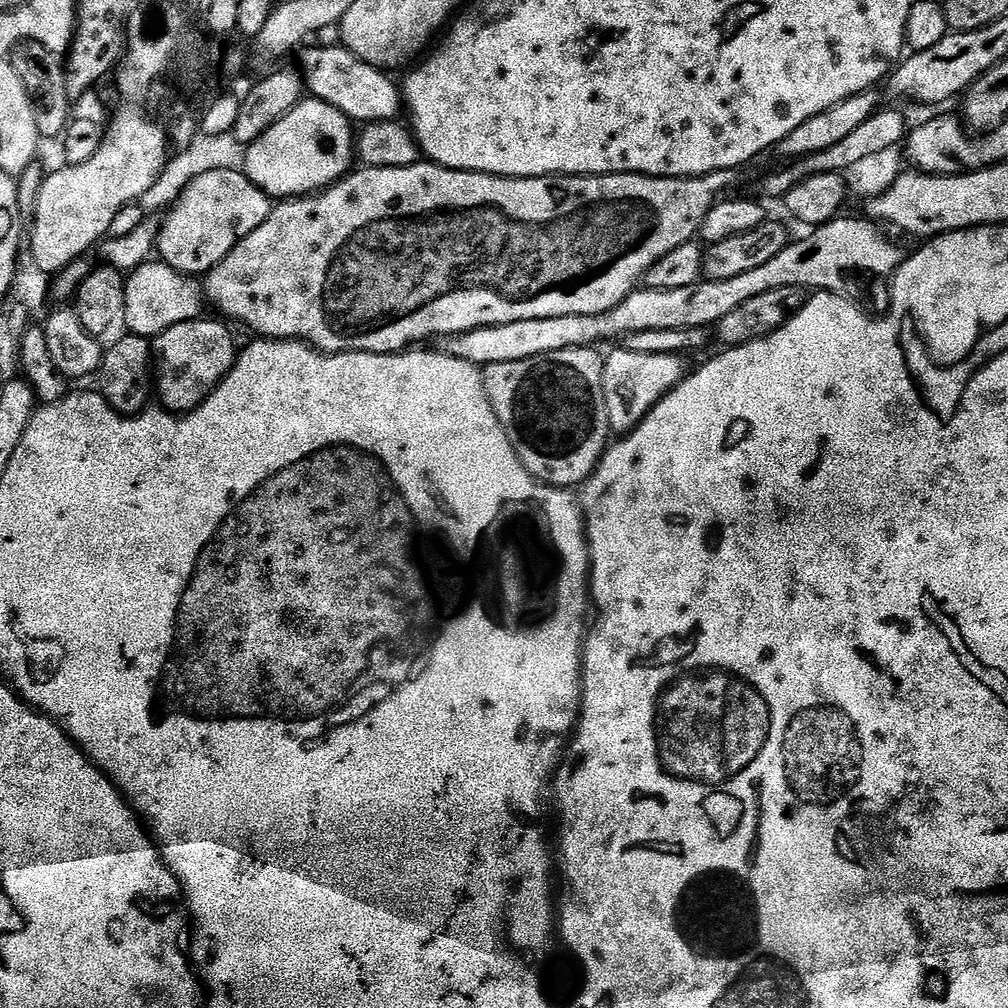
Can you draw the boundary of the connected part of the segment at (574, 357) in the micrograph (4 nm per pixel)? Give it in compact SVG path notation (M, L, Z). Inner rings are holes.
M595 347L567 348L550 354L542 354L538 358L522 358L522 362L494 362L483 365L484 385L486 386L486 398L490 398L490 406L494 406L494 414L498 414L498 422L502 422L502 430L506 430L506 438L510 438L510 446L518 454L518 458L533 479L541 484L550 485L553 490L572 490L575 484L583 485L592 476L593 470L600 464L600 459L609 447L610 429L608 427L608 415L606 414L606 398L602 390L602 370L604 369L604 356L596 353Z

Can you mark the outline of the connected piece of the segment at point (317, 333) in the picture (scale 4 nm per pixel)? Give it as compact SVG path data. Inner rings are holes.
M417 162L411 164L408 168L361 167L359 170L345 176L343 180L339 180L332 187L325 188L322 192L277 203L271 214L266 218L266 222L262 222L262 226L258 226L258 230L254 230L254 234L242 238L242 242L238 242L238 246L234 246L234 250L230 250L230 254L226 254L226 258L222 258L222 262L218 262L218 266L214 266L207 272L202 280L204 294L207 303L211 307L213 304L221 312L221 314L219 313L221 317L229 316L229 318L224 318L229 321L237 320L238 323L245 324L250 331L256 332L252 334L257 337L269 340L298 340L315 348L317 352L330 356L336 356L340 352L373 352L379 356L391 356L405 351L409 346L423 345L420 344L423 340L432 340L435 336L440 336L439 338L461 336L463 332L469 332L475 328L489 328L490 326L509 324L510 322L526 322L530 318L562 318L563 316L602 314L606 310L618 306L618 302L622 302L637 288L641 287L645 274L662 258L666 258L666 254L670 254L670 250L678 250L678 246L697 239L706 214L710 214L712 207L727 193L724 192L727 188L732 188L739 182L740 175L741 173L737 169L727 168L721 172L711 172L709 176L642 176L638 172L614 172L610 176L531 176L530 178L517 180L515 176L491 176L481 172L463 172L453 168L444 168L440 164L431 162Z

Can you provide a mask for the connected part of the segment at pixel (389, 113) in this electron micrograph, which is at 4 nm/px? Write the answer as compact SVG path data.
M312 48L303 49L304 57L300 64L304 67L302 79L307 91L313 97L346 114L348 119L361 125L373 124L379 120L396 120L402 112L402 92L388 81L387 71L362 62L349 48Z

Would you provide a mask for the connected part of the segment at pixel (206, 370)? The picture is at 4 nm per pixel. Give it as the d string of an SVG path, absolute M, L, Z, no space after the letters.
M219 319L191 320L170 326L151 341L154 357L154 388L159 403L173 414L193 412L224 379L236 364L238 347L228 333L229 325Z

